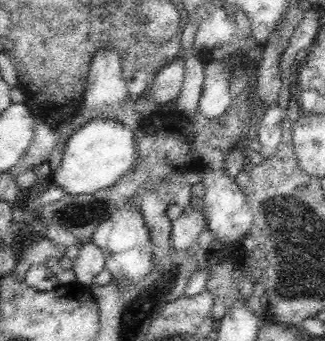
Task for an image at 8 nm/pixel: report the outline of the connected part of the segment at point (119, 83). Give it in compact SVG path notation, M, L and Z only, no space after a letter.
M106 47L98 49L92 58L80 103L80 109L86 110L86 122L96 118L108 118L128 126L132 131L136 131L140 125L140 119L143 117L126 106L128 98L131 97L126 79L124 79L122 57L116 51L111 51Z

